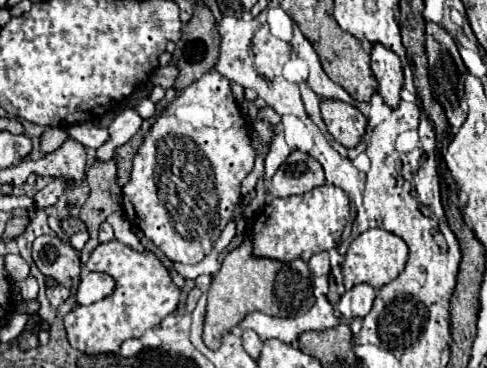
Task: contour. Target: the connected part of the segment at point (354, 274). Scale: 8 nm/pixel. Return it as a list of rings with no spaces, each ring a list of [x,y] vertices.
[[[371,228],[367,232],[363,232],[359,238],[355,238],[345,254],[345,264],[343,264],[343,276],[345,276],[345,288],[353,288],[355,284],[371,284],[373,288],[381,288],[385,284],[389,284],[391,280],[395,280],[405,264],[407,264],[407,258],[409,258],[409,250],[407,250],[407,244],[387,232],[387,230],[381,230],[381,228]]]

